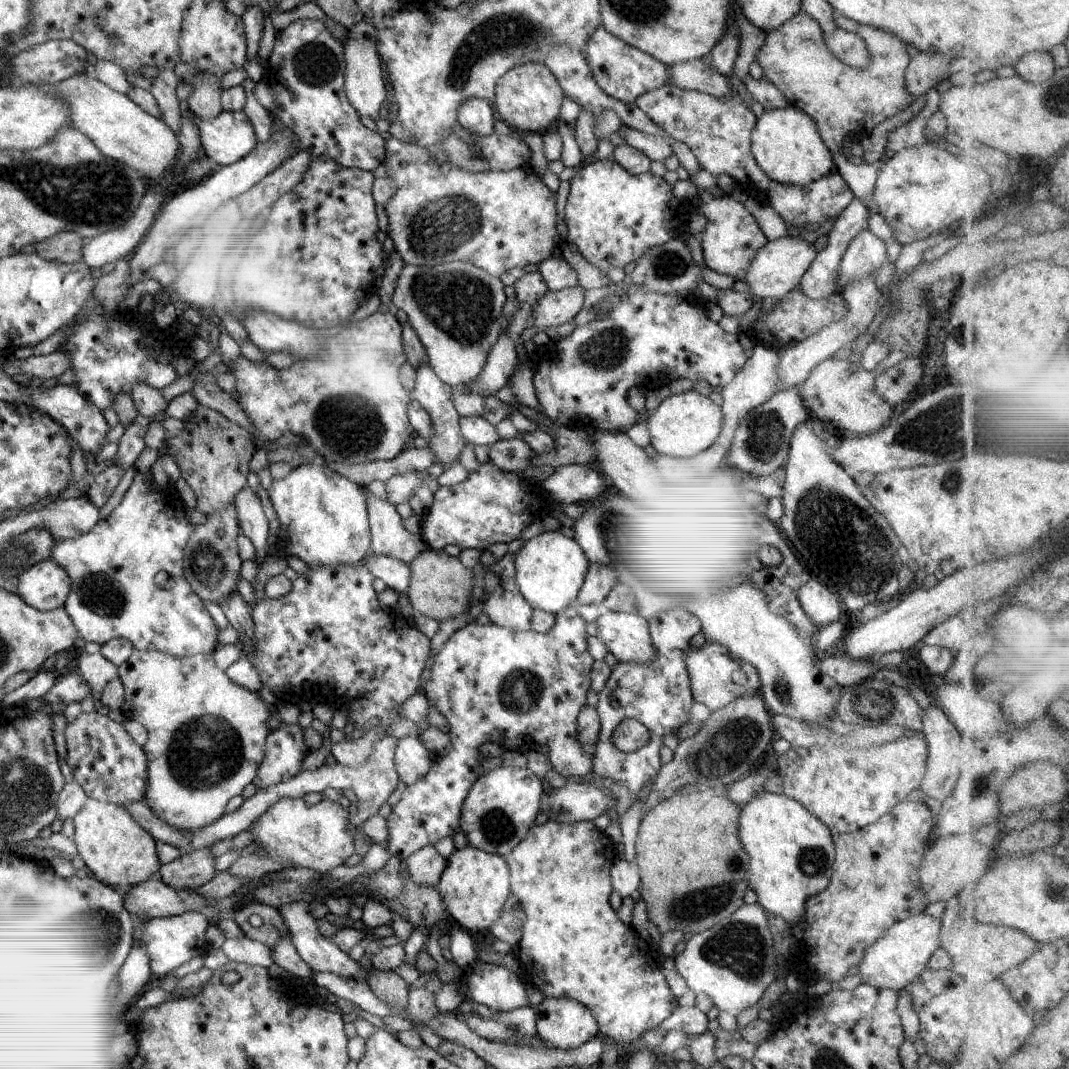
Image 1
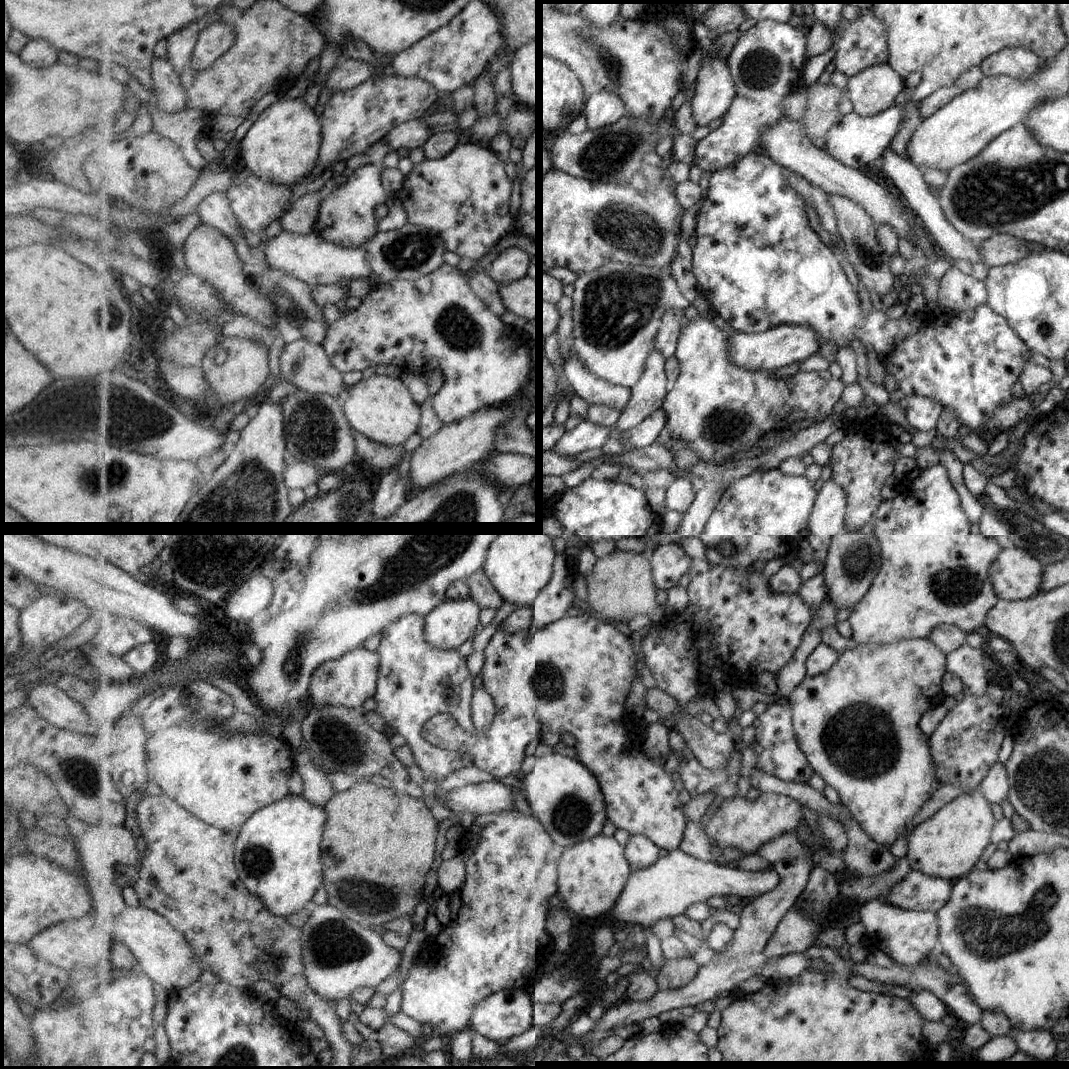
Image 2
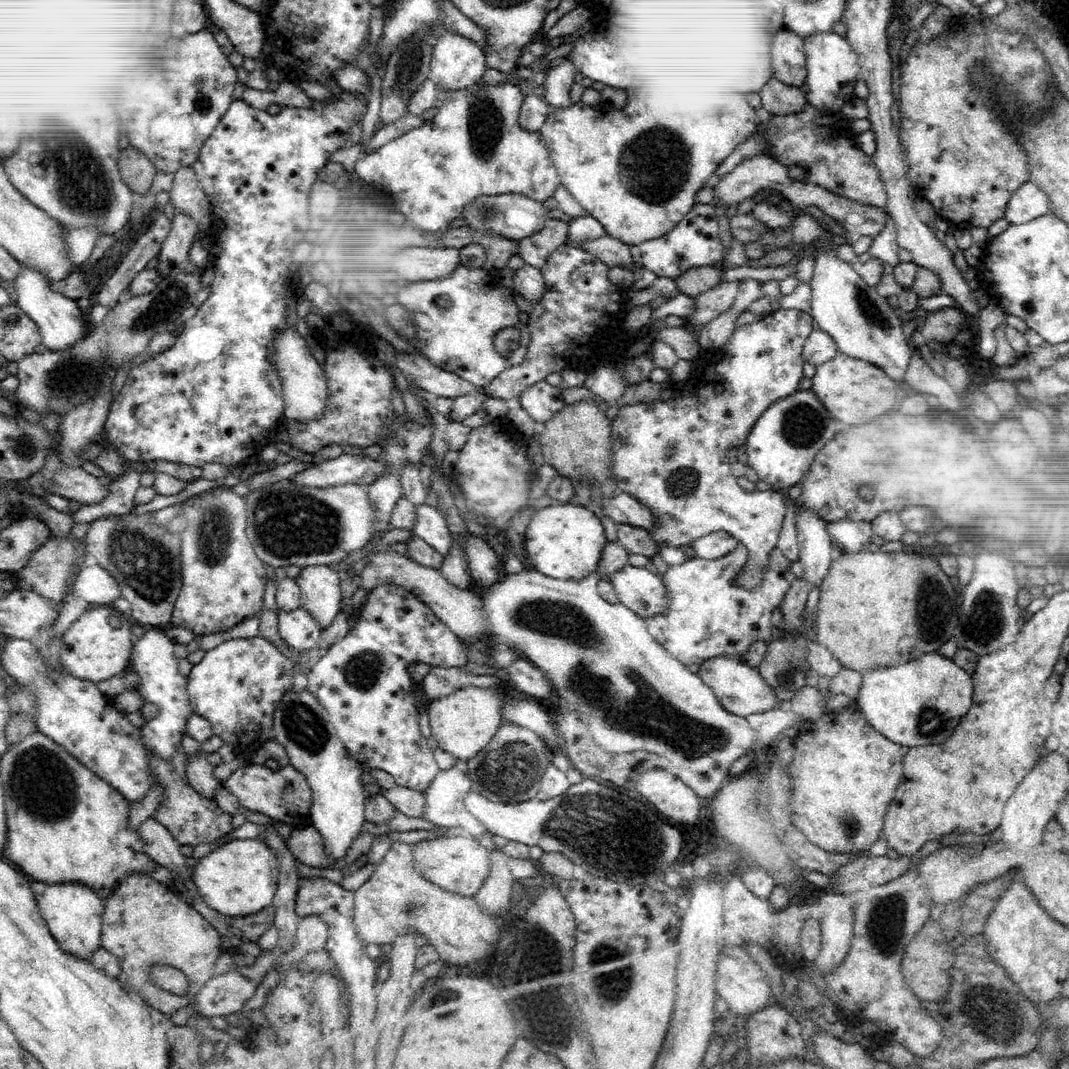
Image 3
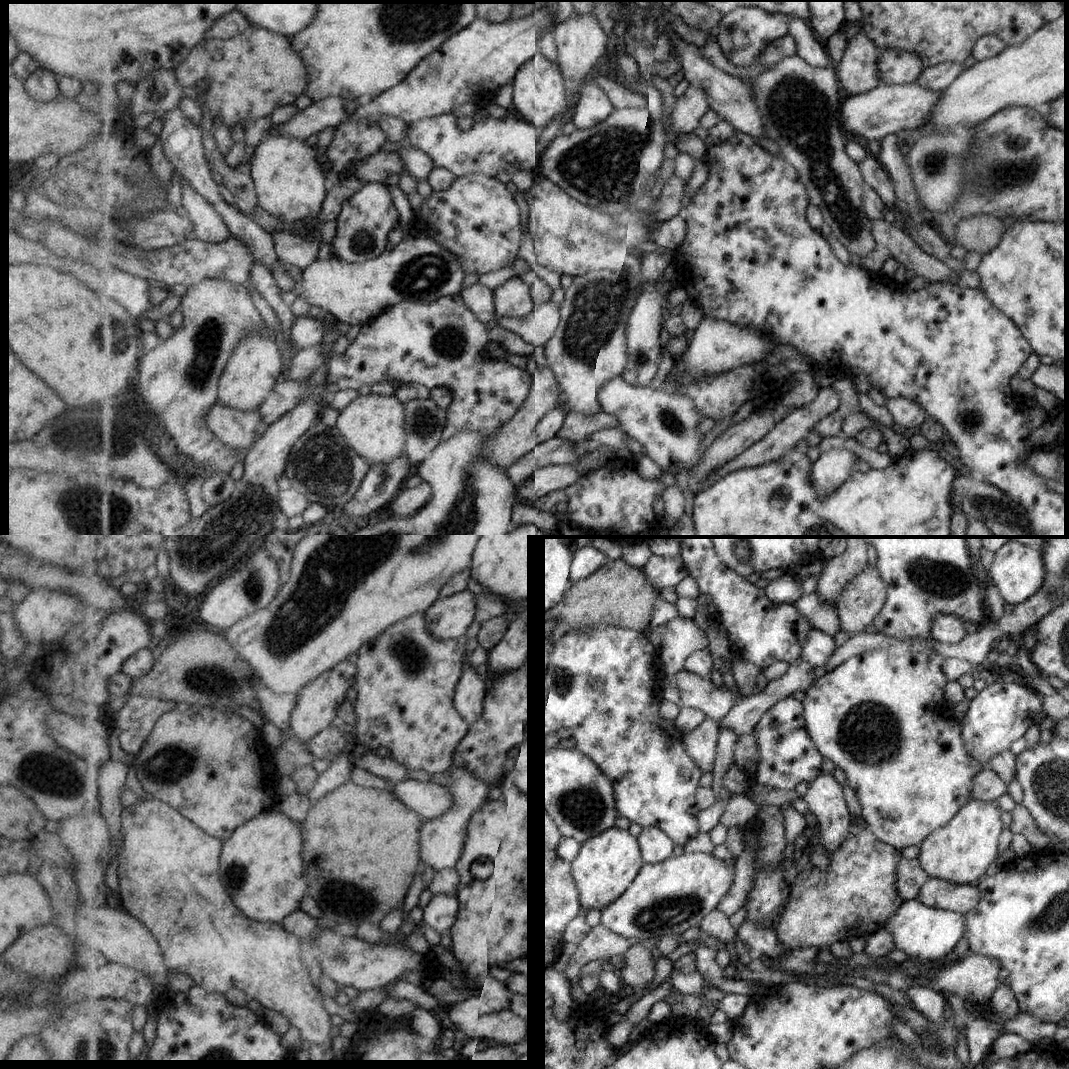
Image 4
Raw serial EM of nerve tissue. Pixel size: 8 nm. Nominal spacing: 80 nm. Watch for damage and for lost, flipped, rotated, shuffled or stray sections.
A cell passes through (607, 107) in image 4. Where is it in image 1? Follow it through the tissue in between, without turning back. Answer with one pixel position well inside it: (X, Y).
(476, 115)

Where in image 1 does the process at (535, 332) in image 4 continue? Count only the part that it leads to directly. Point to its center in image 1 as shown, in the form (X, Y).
(555, 308)

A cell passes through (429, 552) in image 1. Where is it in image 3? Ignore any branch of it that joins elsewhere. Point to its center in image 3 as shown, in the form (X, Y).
(576, 440)

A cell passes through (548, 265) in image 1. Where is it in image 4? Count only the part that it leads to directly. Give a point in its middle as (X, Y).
(514, 297)

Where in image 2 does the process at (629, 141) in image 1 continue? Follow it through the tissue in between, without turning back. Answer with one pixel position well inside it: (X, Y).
(415, 134)

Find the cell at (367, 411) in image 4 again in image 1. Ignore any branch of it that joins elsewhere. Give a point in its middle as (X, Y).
(684, 425)

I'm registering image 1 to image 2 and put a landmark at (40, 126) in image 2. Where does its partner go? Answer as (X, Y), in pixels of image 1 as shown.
(1032, 139)

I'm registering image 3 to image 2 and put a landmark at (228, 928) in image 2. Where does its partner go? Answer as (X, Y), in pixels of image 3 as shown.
(998, 731)

